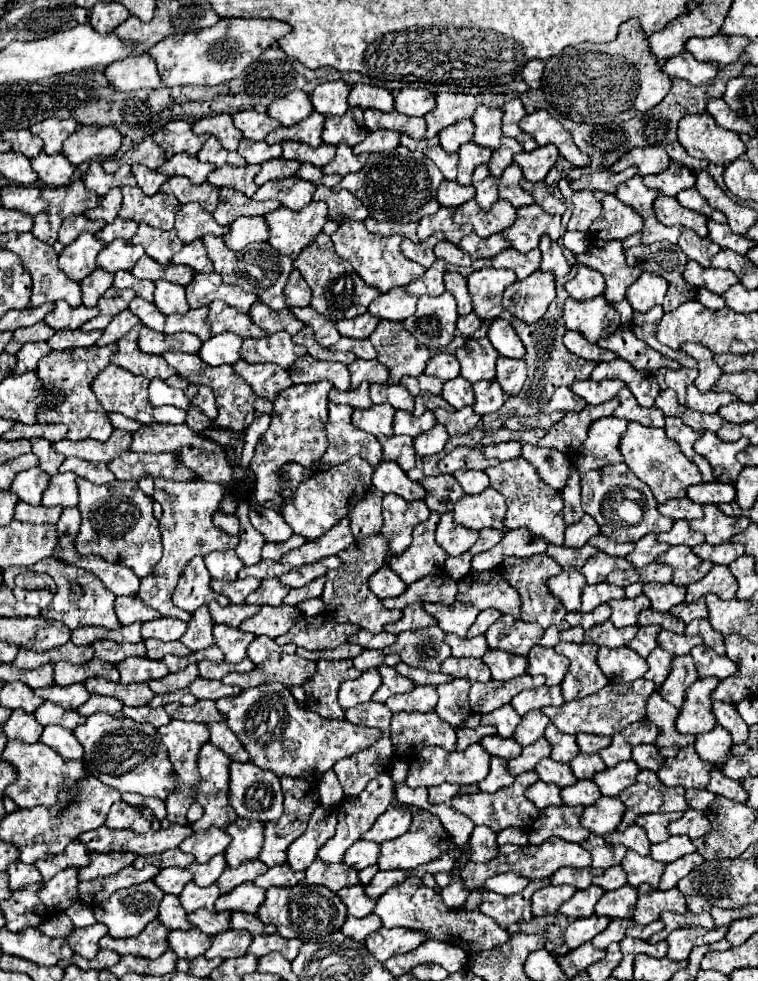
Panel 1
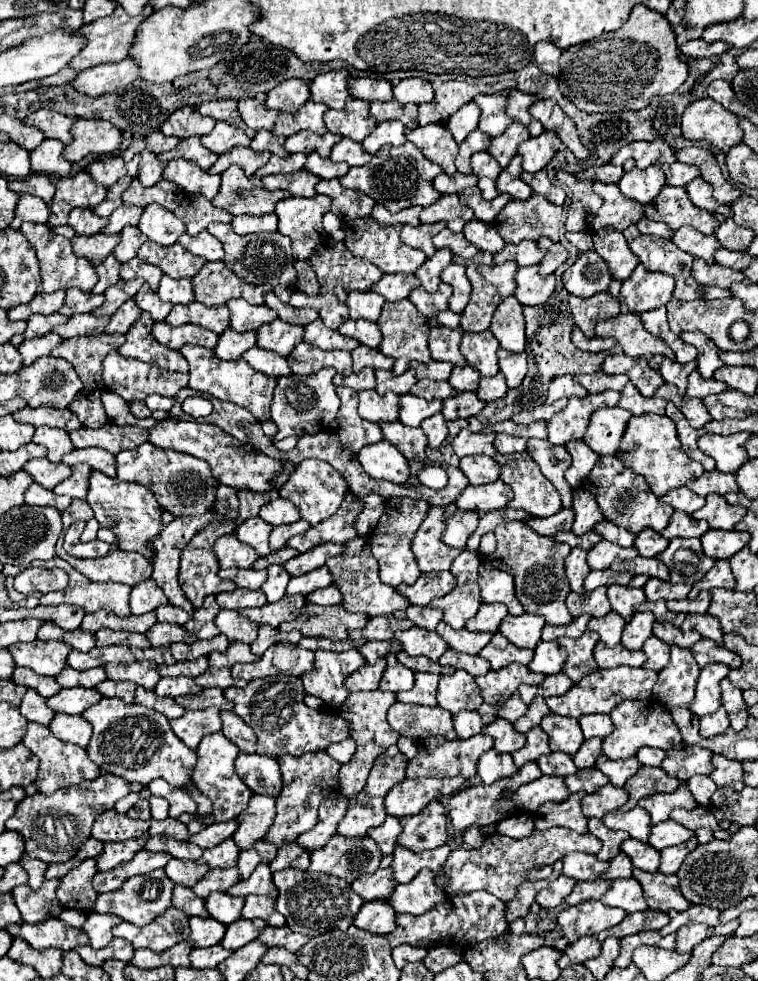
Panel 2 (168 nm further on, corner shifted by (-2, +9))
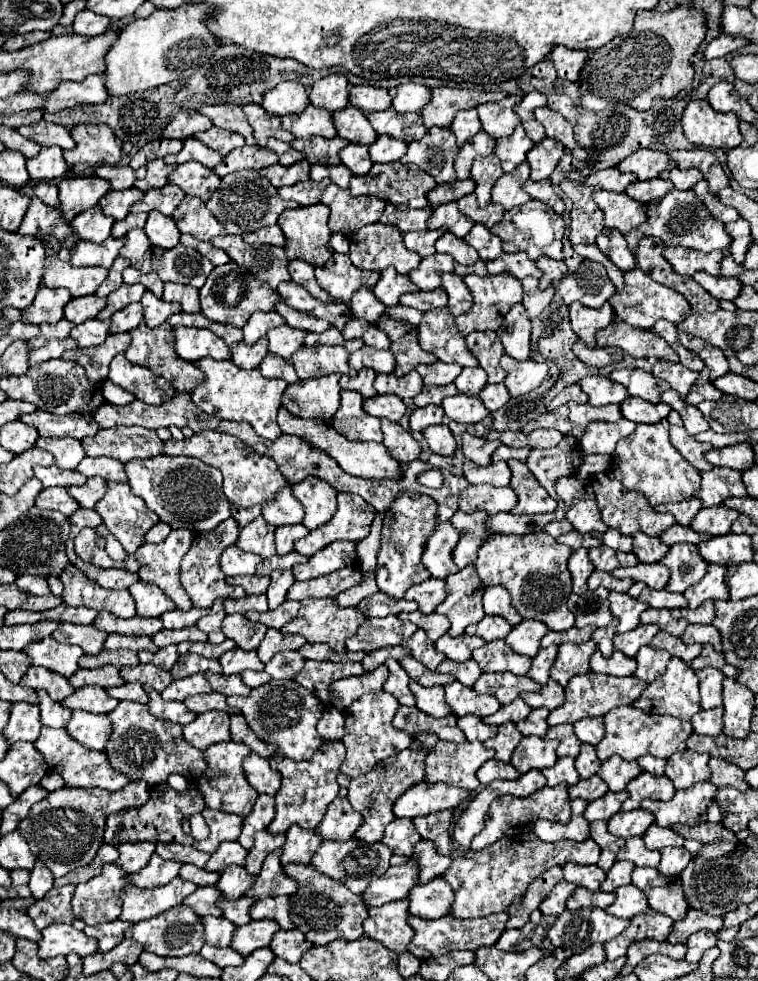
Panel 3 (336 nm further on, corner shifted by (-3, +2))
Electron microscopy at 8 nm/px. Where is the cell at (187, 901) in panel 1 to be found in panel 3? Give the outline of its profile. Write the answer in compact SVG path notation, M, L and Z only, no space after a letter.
M231 864L221 872L221 878L217 882L217 888L223 892L225 898L229 900L237 900L241 896L245 896L245 892L255 884L257 876L249 874L243 866Z

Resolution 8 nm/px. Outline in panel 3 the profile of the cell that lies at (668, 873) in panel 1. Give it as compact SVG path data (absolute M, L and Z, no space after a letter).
M663 848L659 872L667 874L667 876L677 876L691 862L691 858L693 856L685 848Z

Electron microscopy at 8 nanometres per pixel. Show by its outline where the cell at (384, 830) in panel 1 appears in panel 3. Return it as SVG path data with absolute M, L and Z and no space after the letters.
M419 784L407 790L393 810L397 818L417 818L445 808L455 808L469 798L471 792L447 784Z

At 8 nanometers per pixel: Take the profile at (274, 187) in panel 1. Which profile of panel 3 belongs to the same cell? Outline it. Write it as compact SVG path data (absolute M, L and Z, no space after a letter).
M303 180L303 182L297 182L295 186L281 188L279 194L285 200L295 200L299 206L311 206L311 204L317 204L319 202L321 188L313 180Z

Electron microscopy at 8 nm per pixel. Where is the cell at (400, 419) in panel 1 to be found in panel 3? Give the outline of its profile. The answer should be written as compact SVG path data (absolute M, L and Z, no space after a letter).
M425 406L425 408L417 408L411 418L409 418L409 426L411 430L425 430L427 426L433 426L433 424L441 424L445 418L443 414L443 408L441 406Z

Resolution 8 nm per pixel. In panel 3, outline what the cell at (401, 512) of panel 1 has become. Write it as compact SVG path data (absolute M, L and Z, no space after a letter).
M405 490L397 494L397 500L391 502L389 510L383 518L383 544L379 552L377 562L377 586L381 592L403 598L405 590L409 590L413 584L425 582L431 574L427 574L427 568L421 562L421 554L425 550L425 542L429 540L431 532L437 524L437 502L425 494Z

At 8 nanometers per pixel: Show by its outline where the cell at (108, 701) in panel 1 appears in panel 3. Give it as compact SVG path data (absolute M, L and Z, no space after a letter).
M139 682L123 684L123 686L117 686L117 688L109 688L107 694L111 694L113 698L119 698L119 700L133 700L133 702L141 702L141 704L149 702L149 696L143 690L143 684L139 684Z

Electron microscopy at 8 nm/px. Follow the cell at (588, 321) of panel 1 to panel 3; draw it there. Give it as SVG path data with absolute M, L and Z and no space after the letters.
M579 302L569 306L569 314L571 314L571 326L573 332L579 336L581 342L585 342L587 346L595 346L595 332L601 326L607 326L609 322L613 322L613 310L611 304L605 302L601 308L587 308L581 306Z

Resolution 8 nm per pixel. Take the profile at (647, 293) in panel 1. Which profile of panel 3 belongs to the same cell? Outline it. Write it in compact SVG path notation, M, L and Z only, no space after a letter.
M635 268L635 270L627 272L623 276L623 280L625 280L623 288L617 290L609 298L609 304L613 306L617 318L627 322L627 324L631 324L633 328L651 330L653 324L657 320L661 320L661 318L665 318L665 320L669 320L673 324L679 324L679 322L683 322L691 314L691 306L689 306L689 302L681 294L675 294L675 290L671 290L667 286L657 286L657 282L651 276L643 274L643 270Z

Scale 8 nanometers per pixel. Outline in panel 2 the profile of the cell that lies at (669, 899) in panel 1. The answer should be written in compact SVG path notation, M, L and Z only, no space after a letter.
M634 869L634 879L644 889L644 899L650 909L656 911L684 911L690 907L690 903L684 899L678 887L676 875L662 875L662 873L648 873L642 869Z

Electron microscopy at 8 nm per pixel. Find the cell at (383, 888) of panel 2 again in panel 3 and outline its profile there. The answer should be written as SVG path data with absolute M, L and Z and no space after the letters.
M409 858L409 862L401 866L391 866L383 876L375 878L365 894L363 900L367 906L383 906L393 900L407 898L411 888L417 884L419 878L419 864L415 858Z

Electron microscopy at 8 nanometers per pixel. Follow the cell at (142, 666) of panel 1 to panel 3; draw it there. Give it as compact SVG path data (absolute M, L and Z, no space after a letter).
M171 644L171 646L165 646L161 650L157 650L155 654L153 652L139 652L139 660L141 664L155 664L163 670L171 670L173 664L177 662L179 658L179 652L177 652L177 646Z

